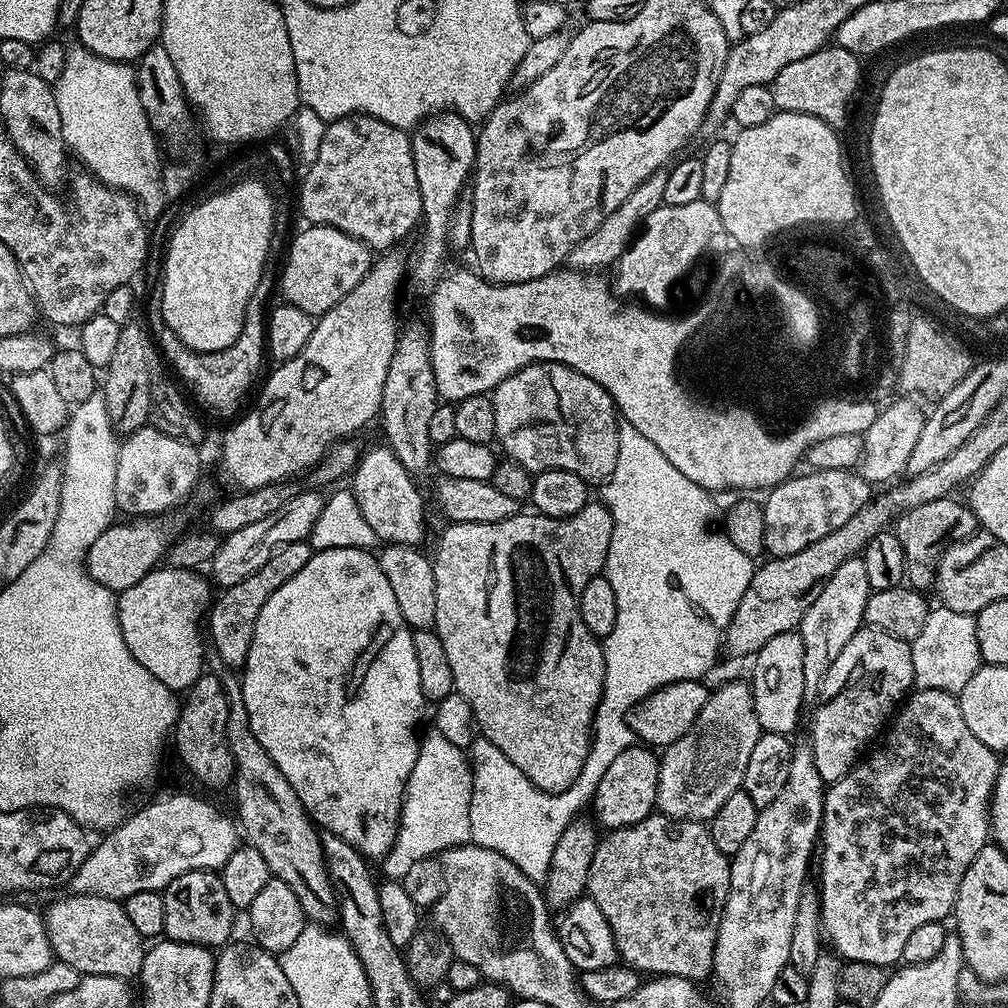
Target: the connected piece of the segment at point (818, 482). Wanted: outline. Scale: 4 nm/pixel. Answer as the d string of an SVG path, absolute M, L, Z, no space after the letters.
M808 470L805 476L793 474L767 493L762 500L765 512L764 552L769 557L798 554L818 538L846 526L862 506L873 499L874 488L854 470Z

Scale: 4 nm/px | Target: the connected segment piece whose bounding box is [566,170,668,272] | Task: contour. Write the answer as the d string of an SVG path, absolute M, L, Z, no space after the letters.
M661 170L650 174L650 178L646 178L635 188L630 194L630 198L626 198L626 202L622 202L622 206L618 206L613 212L607 213L604 221L594 230L594 234L586 234L586 238L582 238L582 242L578 242L578 246L574 246L574 250L570 250L566 261L569 269L578 272L596 272L604 270L607 266L615 265L621 254L625 252L632 243L634 237L639 233L644 219L650 214L654 214L654 210L658 210L664 203L664 195L666 194L666 178L667 171Z

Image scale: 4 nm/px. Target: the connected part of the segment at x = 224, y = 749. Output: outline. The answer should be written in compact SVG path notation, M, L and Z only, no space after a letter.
M205 674L188 689L178 708L174 740L176 736L176 752L184 763L184 768L196 780L209 784L212 788L224 788L233 783L236 774L234 754L226 738L226 720L230 714L230 706L226 698L226 690L222 686L220 676Z

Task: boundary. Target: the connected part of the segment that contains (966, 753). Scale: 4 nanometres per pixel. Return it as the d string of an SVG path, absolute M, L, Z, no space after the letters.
M921 688L913 691L901 703L879 744L880 748L873 747L863 759L853 764L852 769L841 780L827 785L824 793L824 813L818 837L820 931L827 947L829 944L832 947L829 949L839 956L841 961L853 960L896 966L902 961L902 950L913 930L918 930L918 926L926 926L926 922L947 921L947 916L949 919L953 915L958 898L958 886L962 886L962 877L966 875L966 870L970 870L970 862L974 862L978 850L982 850L982 846L990 840L990 805L992 791L998 778L1000 760L997 753L982 746L982 742L978 742L977 736L971 732L970 726L966 726L966 718L962 718L959 699L953 693L942 690Z

